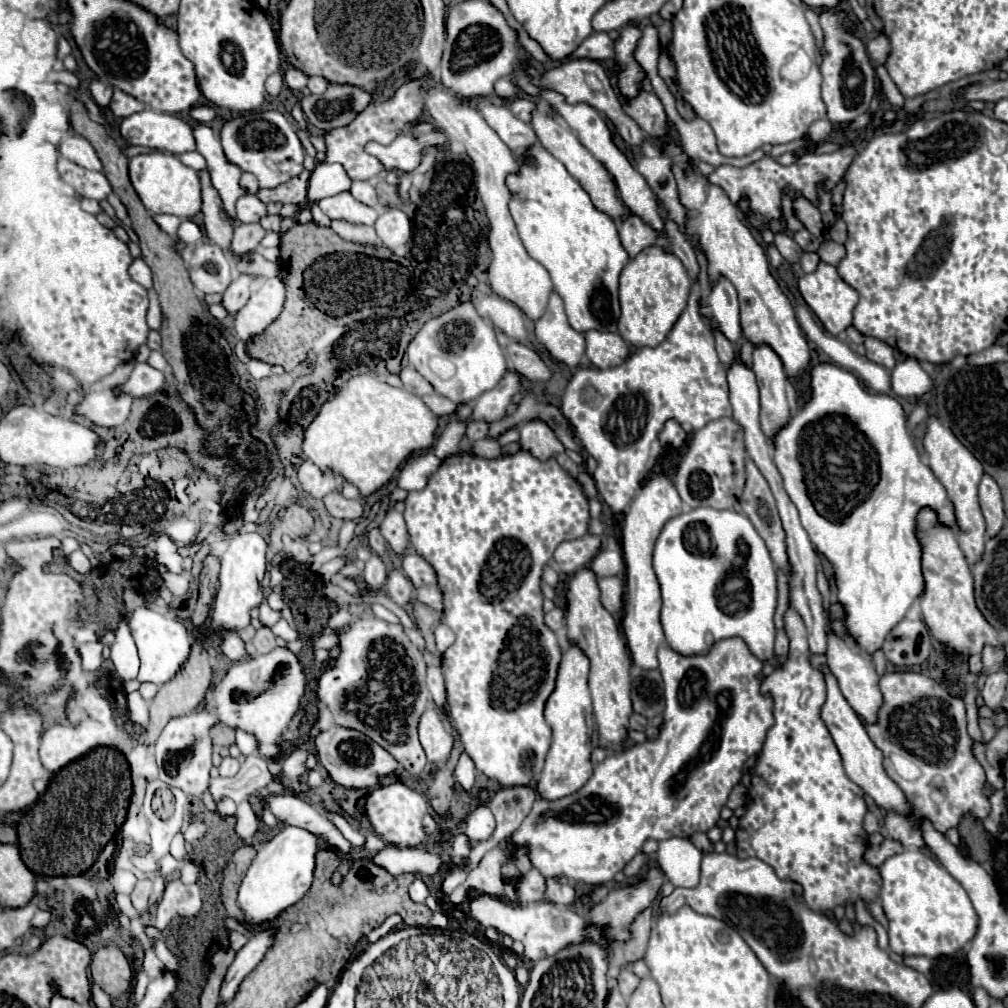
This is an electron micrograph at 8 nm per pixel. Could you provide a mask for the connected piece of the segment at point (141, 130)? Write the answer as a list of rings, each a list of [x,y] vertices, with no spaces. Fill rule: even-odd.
[[[152,109],[126,117],[120,125],[120,133],[130,145],[142,145],[166,153],[186,153],[196,149],[192,129],[184,119]]]

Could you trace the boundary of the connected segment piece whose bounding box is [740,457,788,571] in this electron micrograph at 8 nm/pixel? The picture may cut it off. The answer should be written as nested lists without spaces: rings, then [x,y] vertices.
[[[750,457],[746,459],[746,487],[740,497],[740,505],[742,505],[742,511],[754,523],[760,537],[766,541],[772,561],[784,571],[788,571],[786,543],[784,543],[784,533],[782,533],[778,511],[776,511],[776,503],[770,493],[768,481],[762,477],[762,473],[758,471],[758,467]]]

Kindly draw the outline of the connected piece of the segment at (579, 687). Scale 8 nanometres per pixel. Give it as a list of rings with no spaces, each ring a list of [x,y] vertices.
[[[570,645],[570,649],[562,655],[562,665],[558,669],[558,681],[556,689],[550,695],[544,715],[546,723],[552,729],[552,745],[546,755],[544,769],[538,779],[538,795],[542,799],[554,801],[562,799],[570,793],[576,793],[586,781],[592,777],[594,767],[590,761],[590,751],[592,751],[592,701],[590,701],[590,691],[588,691],[588,659],[586,655]]]

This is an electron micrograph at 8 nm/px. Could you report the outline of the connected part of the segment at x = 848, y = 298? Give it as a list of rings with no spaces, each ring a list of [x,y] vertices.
[[[820,261],[814,273],[808,273],[798,279],[798,289],[804,297],[804,301],[808,303],[808,307],[816,313],[816,317],[820,319],[820,323],[824,325],[824,329],[830,335],[838,335],[840,331],[844,331],[852,325],[852,311],[858,303],[858,293],[838,277],[836,267]]]

